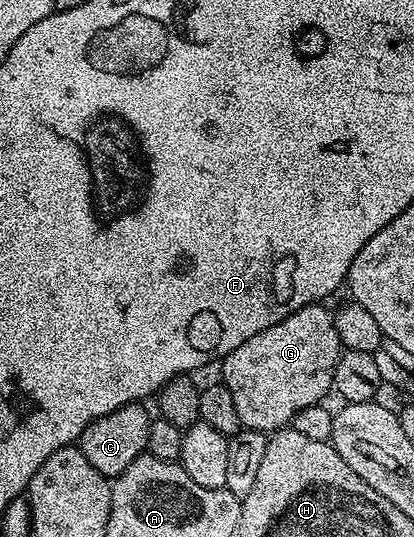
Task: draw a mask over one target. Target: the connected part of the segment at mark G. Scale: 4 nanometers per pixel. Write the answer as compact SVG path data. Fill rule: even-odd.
M324 304L308 305L299 311L289 313L275 327L267 327L267 331L259 331L259 335L251 335L247 343L239 343L235 351L220 358L220 382L231 391L232 402L242 426L257 429L266 435L284 429L292 422L293 417L303 407L322 404L325 396L333 389L333 376L337 360L341 358L343 346L339 339L339 331L335 331L333 313L325 310Z

